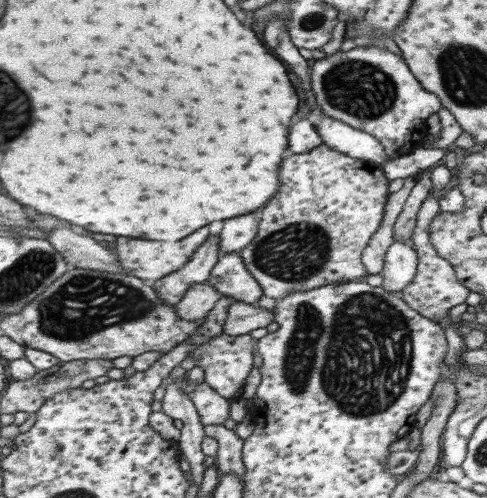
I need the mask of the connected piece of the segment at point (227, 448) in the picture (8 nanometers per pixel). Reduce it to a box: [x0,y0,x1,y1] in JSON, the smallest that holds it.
[204,424,246,480]

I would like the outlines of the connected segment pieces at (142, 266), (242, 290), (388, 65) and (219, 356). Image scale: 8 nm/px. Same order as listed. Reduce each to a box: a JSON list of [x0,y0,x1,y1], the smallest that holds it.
[[117,226,209,283],[208,251,264,305],[311,46,442,157],[191,333,257,400]]

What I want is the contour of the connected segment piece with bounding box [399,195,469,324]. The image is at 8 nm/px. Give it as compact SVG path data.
M429 195L421 203L421 206L416 212L416 221L414 229L409 238L409 245L416 252L417 257L417 272L413 276L410 284L405 286L399 294L412 310L415 310L419 315L431 319L433 322L440 324L441 318L447 317L449 310L454 306L465 303L465 299L469 290L461 285L455 279L453 266L447 262L447 259L441 258L436 250L429 244L428 224L430 220L439 213L438 198Z

